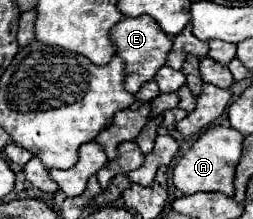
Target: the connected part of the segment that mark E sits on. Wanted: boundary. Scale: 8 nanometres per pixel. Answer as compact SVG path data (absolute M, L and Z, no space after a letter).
M151 16L123 18L109 32L115 46L115 54L125 62L125 90L135 94L143 82L151 80L155 72L165 64L165 56L171 48L171 36L167 36Z

